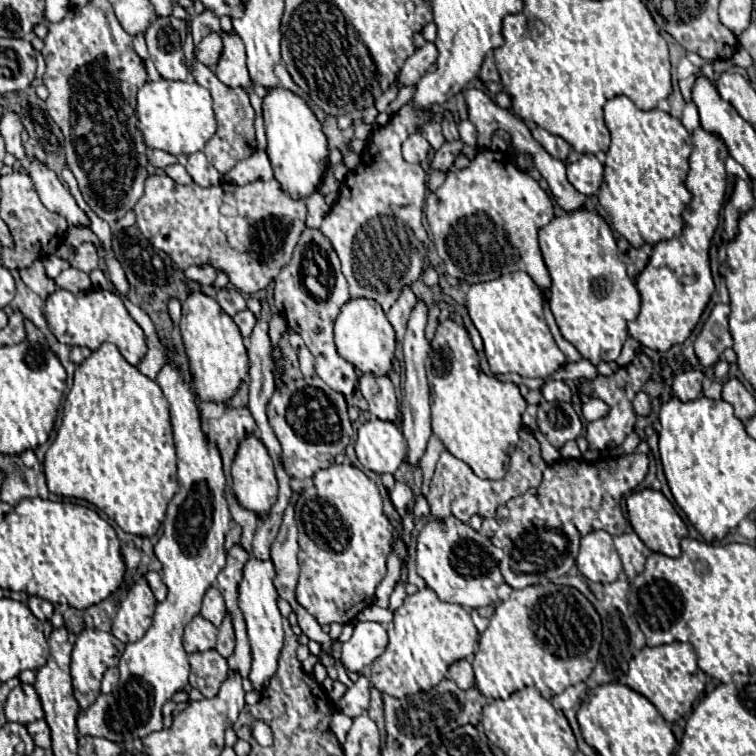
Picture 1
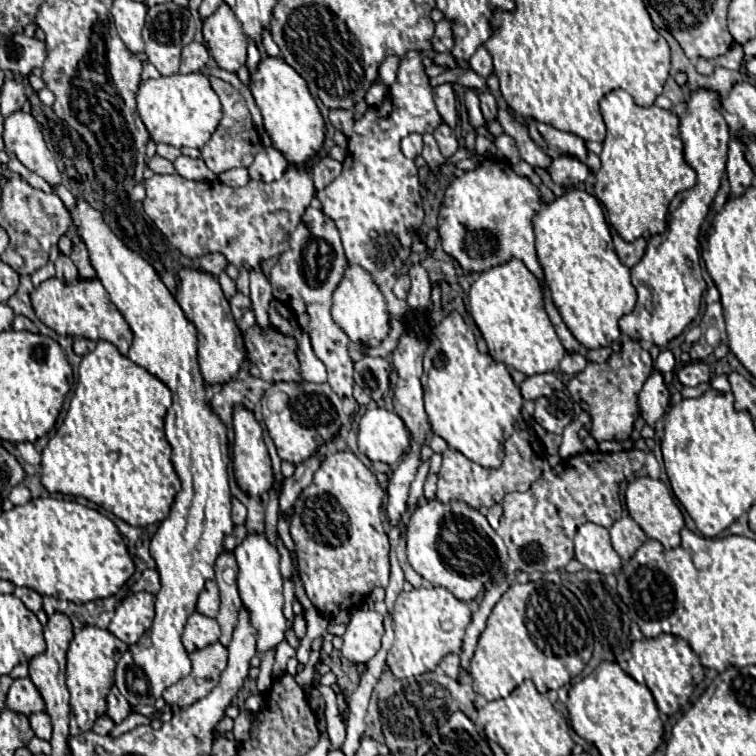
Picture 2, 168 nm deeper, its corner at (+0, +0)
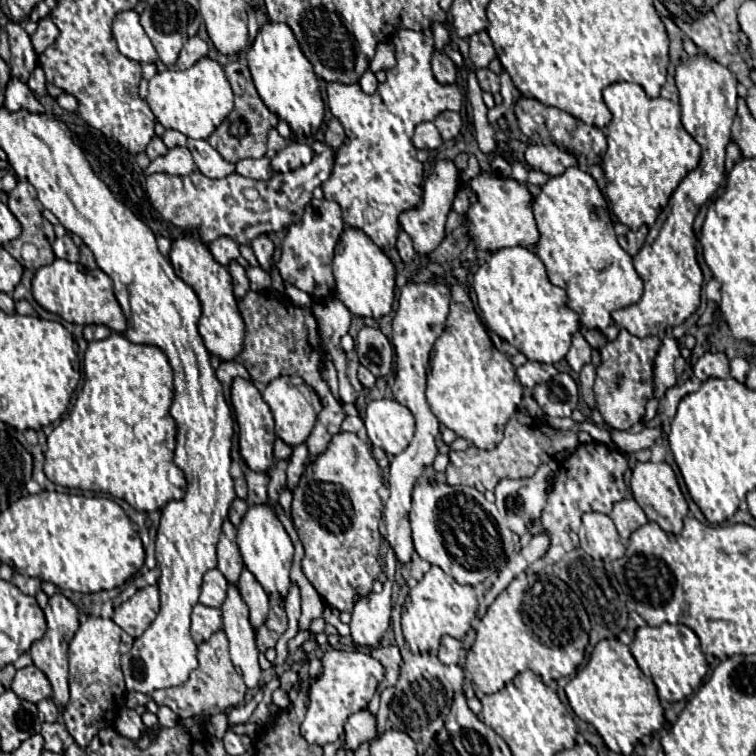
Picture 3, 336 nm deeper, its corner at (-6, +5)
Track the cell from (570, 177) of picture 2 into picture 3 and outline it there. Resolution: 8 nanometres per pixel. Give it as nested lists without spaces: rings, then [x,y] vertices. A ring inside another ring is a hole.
[[[542,144],[528,146],[526,162],[532,168],[536,168],[548,176],[558,176],[558,172],[566,172],[566,168],[578,166],[578,160],[574,154],[560,150],[554,144],[550,144],[550,146],[542,146]]]

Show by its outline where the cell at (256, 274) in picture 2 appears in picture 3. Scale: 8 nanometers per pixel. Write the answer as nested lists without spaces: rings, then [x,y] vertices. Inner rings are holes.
[[[264,234],[264,236],[258,236],[256,240],[252,240],[252,250],[258,258],[258,264],[262,270],[270,272],[272,270],[272,256],[274,256],[274,244],[272,240]]]

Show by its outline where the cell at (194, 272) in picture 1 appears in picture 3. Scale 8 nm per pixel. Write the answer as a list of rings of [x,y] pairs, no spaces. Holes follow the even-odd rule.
[[[222,236],[222,238],[214,240],[212,244],[208,244],[208,248],[210,248],[214,260],[218,264],[222,264],[222,266],[228,266],[232,260],[236,260],[240,256],[238,244],[232,238],[228,238],[228,236]]]

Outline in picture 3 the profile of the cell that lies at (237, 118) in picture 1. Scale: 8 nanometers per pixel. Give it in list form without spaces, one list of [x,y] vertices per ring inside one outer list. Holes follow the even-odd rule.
[[[236,60],[230,62],[228,66],[224,66],[226,78],[232,86],[234,92],[234,110],[224,118],[224,122],[210,134],[208,142],[212,148],[218,150],[218,154],[226,160],[236,164],[238,160],[244,158],[262,158],[266,154],[266,134],[272,126],[278,124],[278,118],[264,106],[264,102],[260,100],[256,86],[252,82],[250,70],[248,70],[248,62],[246,60]],[[256,100],[258,100],[258,108],[256,108]]]

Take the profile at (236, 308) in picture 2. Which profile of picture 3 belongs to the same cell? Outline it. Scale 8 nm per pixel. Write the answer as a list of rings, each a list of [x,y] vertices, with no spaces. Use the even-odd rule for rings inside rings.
[[[232,262],[232,264],[228,266],[228,270],[230,270],[232,282],[234,282],[234,296],[236,296],[238,300],[242,300],[242,296],[246,296],[246,292],[250,290],[246,272],[244,272],[244,268],[242,268],[238,262]]]

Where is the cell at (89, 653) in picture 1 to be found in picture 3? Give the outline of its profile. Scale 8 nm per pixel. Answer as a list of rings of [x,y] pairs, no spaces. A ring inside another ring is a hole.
[[[88,618],[74,634],[68,648],[70,662],[70,702],[64,710],[64,724],[74,740],[86,748],[98,730],[110,726],[126,702],[120,656],[132,648],[132,636],[106,618]]]

